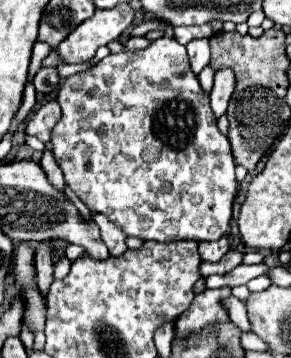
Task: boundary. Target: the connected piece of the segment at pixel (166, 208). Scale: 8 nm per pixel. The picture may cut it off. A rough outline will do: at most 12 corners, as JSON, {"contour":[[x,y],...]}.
{"contour":[[165,36],[57,90],[53,154],[143,240],[217,240],[229,140]]}

